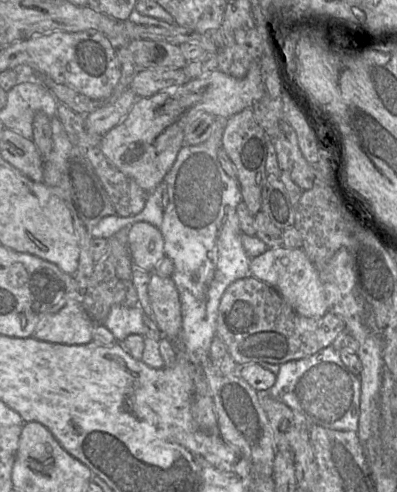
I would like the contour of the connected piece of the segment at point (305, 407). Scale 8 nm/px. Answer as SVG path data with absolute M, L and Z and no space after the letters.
M345 328L330 346L306 358L281 364L275 384L266 390L267 394L300 413L310 425L357 432L361 382L340 358L340 350L347 334L350 332Z

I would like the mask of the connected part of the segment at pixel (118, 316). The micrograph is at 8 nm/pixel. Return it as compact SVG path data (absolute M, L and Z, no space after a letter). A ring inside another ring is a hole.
M113 305L103 325L111 331L116 342L121 343L130 334L145 337L144 315L139 305L136 307Z

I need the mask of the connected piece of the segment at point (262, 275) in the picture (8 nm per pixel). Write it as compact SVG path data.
M283 245L268 248L250 260L250 270L252 276L274 288L299 315L320 317L328 312L326 293L318 271L302 249Z

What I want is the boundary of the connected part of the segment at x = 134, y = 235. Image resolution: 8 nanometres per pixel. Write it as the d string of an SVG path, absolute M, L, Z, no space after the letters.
M145 221L131 224L127 231L128 248L135 268L153 272L165 256L161 232Z

